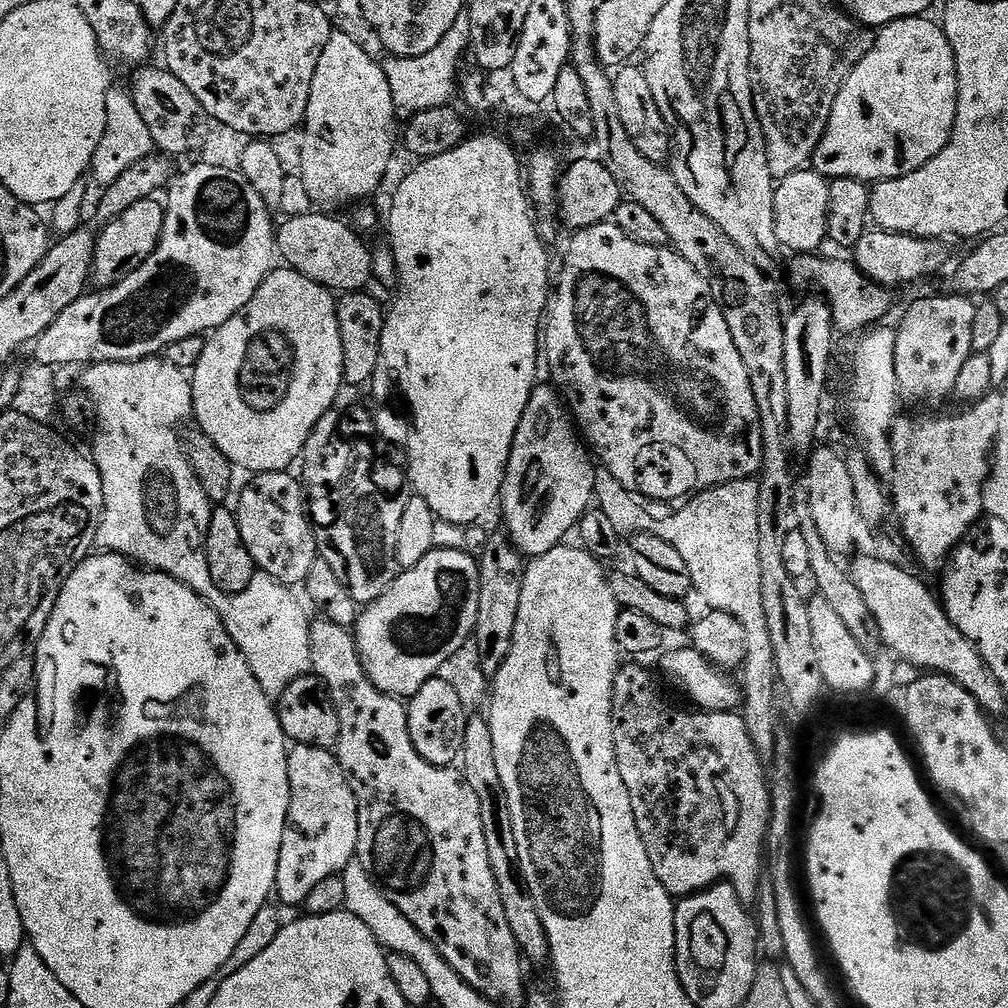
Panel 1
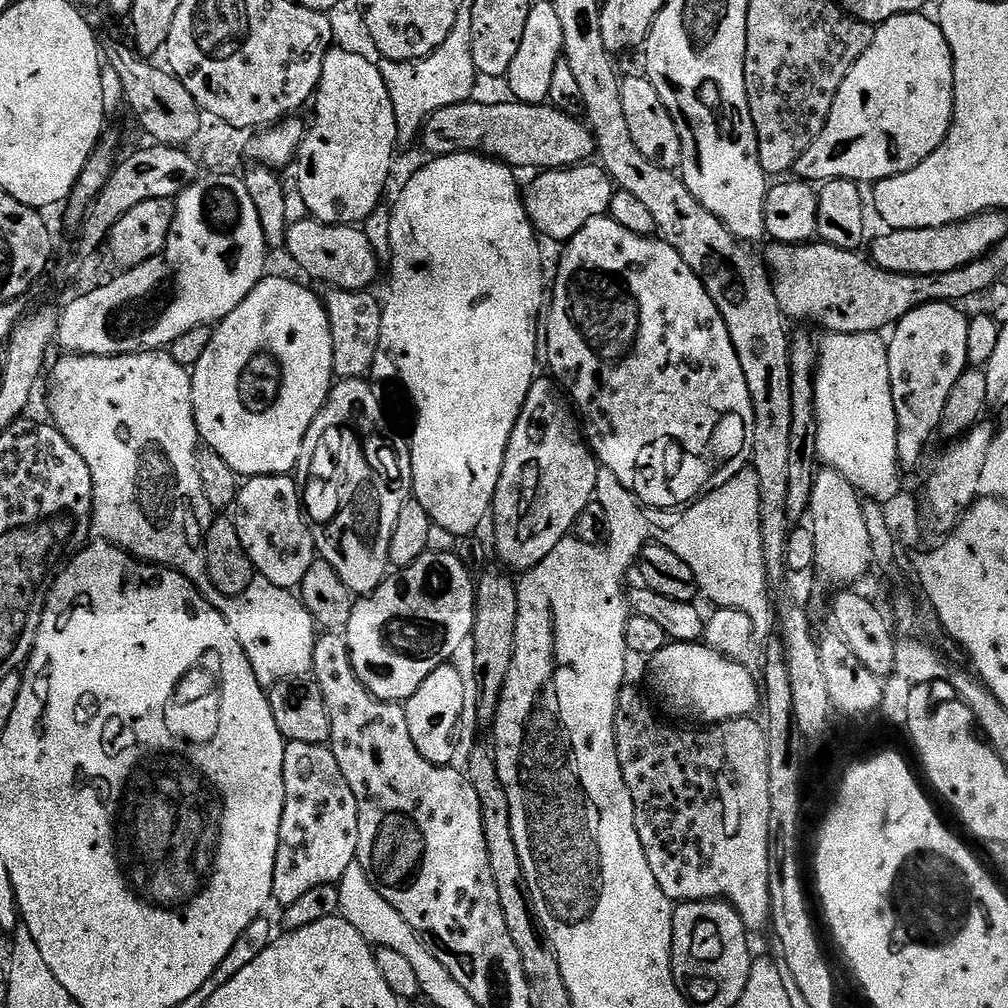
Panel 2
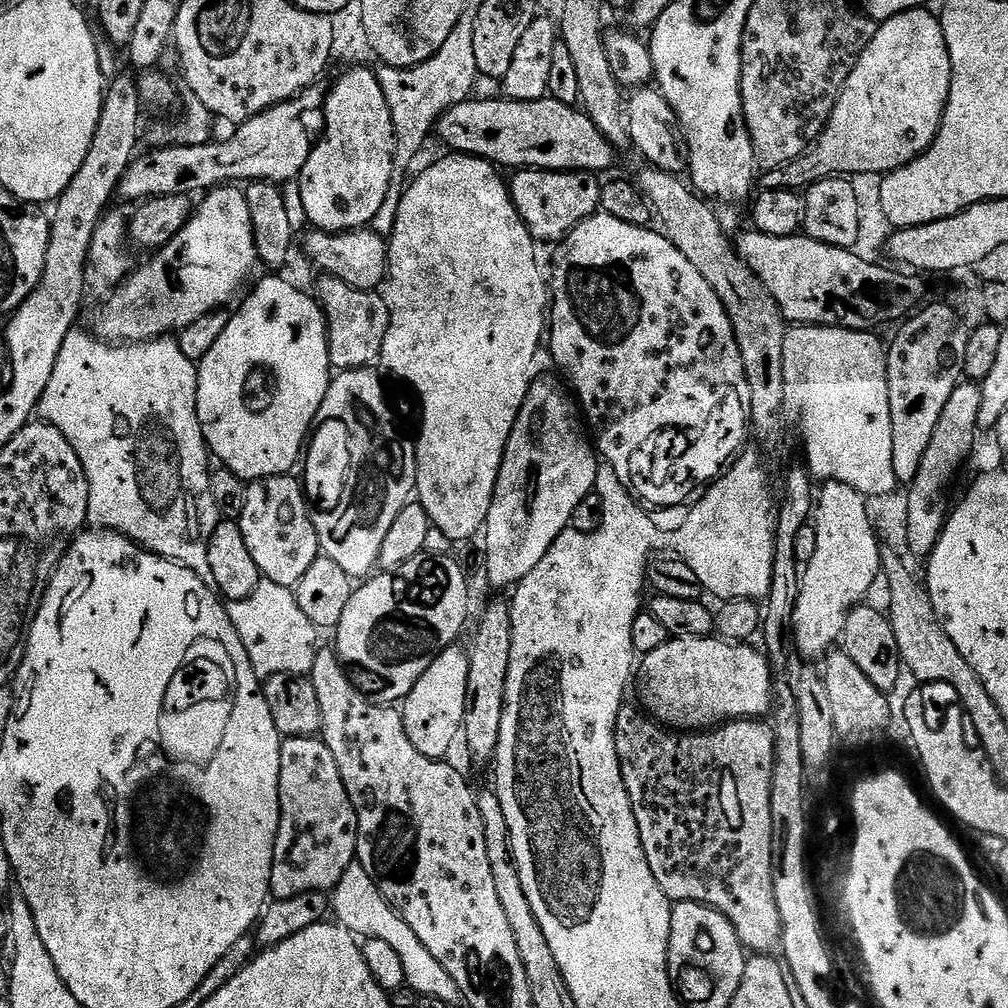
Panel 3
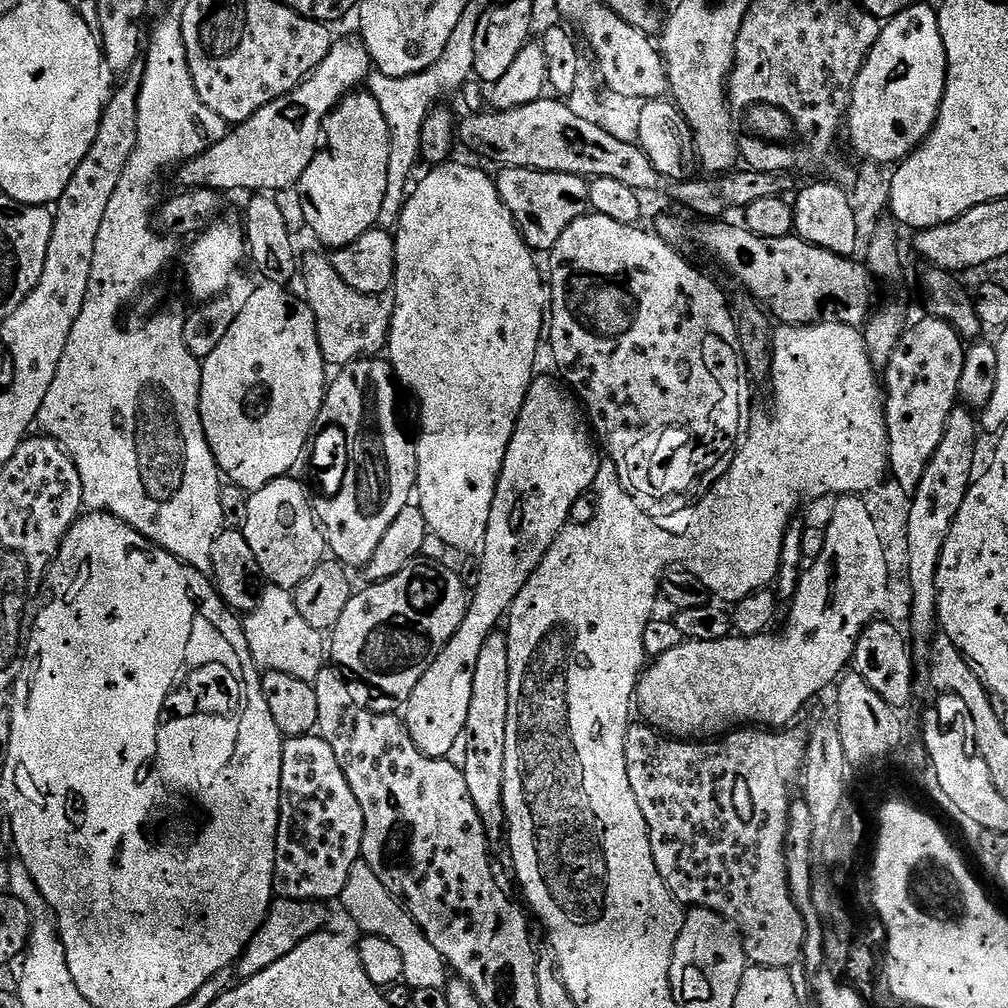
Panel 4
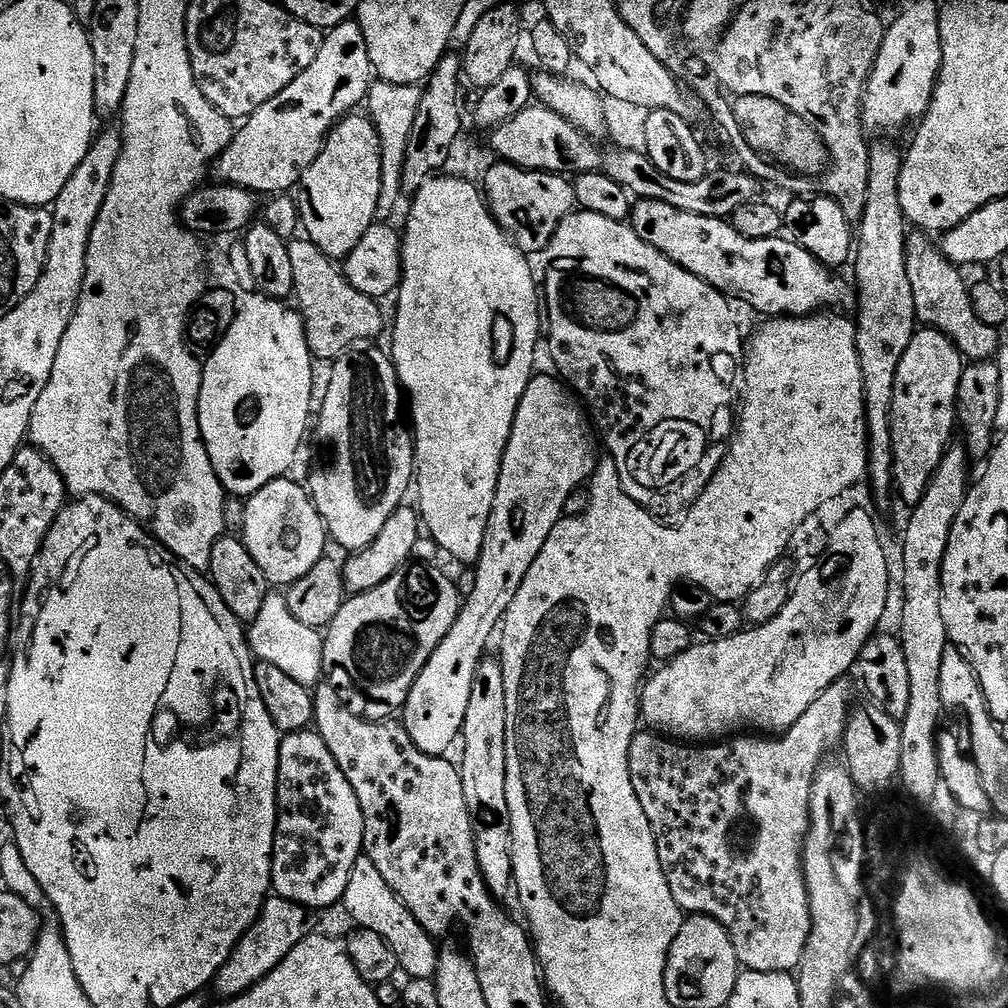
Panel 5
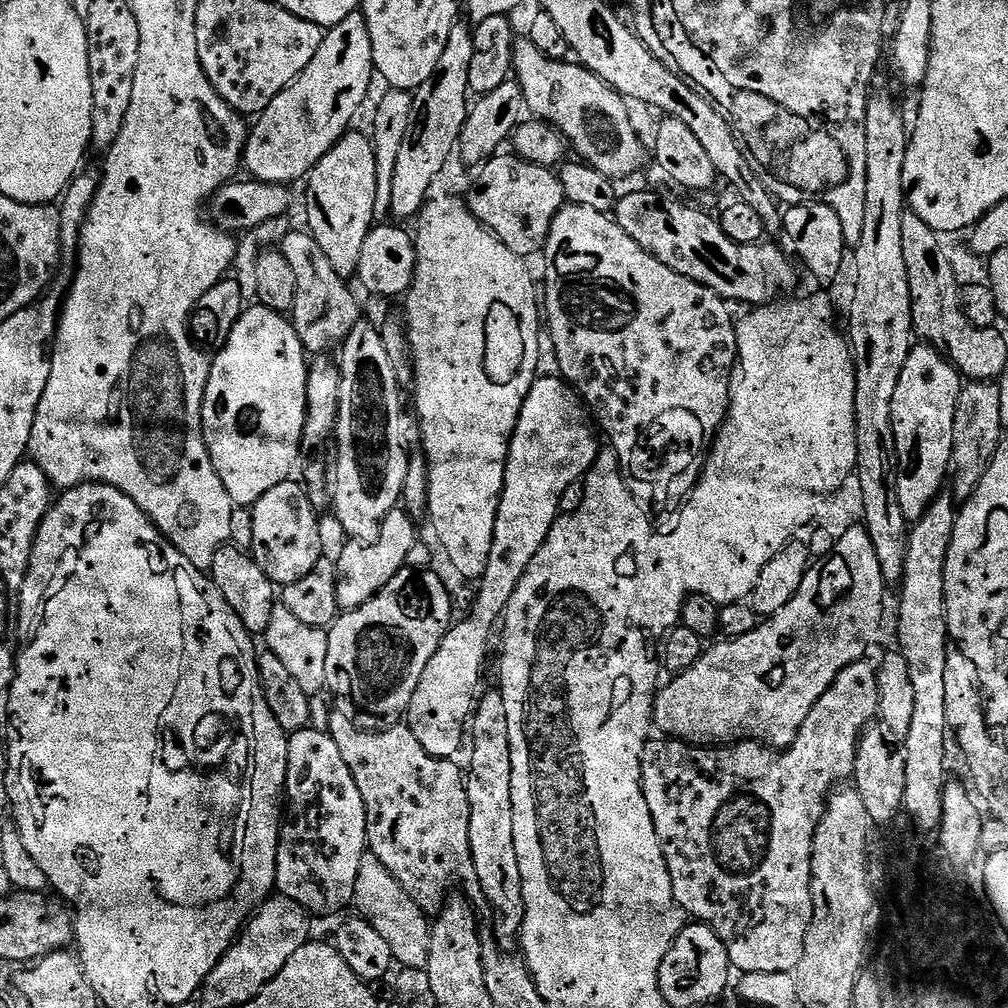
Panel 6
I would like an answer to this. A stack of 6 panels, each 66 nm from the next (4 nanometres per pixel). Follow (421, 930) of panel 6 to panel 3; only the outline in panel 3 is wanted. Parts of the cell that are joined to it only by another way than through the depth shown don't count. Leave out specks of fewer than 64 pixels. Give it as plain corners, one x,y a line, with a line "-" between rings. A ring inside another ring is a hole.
353,861
336,884
332,894
332,908
334,914
335,912
337,914
335,916
337,921
345,928
350,929
357,937
364,940
387,942
397,951
398,956
402,959
407,987
409,989
412,987
416,991
417,997
437,996
445,1000
449,1006
455,1005
458,993
454,978
450,978
450,974
446,974
446,970
440,965
438,958
434,958
430,954
430,950
426,950
426,946
422,946
418,934
414,934
414,930
410,929
409,924
385,899
373,882
372,876
368,875
365,867
359,861

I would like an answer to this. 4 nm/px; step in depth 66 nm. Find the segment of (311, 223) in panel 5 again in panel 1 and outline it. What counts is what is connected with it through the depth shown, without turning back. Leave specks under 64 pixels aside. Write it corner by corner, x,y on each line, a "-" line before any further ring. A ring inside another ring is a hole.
339,30
333,31
330,42
326,42
326,50
322,50
322,58
318,58
318,70
314,70
310,102
302,125
304,141
300,144
298,175
306,184
306,191
317,209
351,209
379,190
392,164
392,151
396,144
398,148
396,120
398,113
390,94
390,82
386,82
383,63
366,54
366,50
352,36

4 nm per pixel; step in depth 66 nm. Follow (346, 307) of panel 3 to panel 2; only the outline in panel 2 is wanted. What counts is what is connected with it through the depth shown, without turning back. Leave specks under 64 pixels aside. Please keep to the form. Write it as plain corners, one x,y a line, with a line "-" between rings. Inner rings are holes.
333,287
323,297
324,309
330,322
330,334
334,338
333,373
340,380
367,377
374,366
378,354
378,342
382,334
382,314
384,309
379,299
371,296
371,291
347,292

